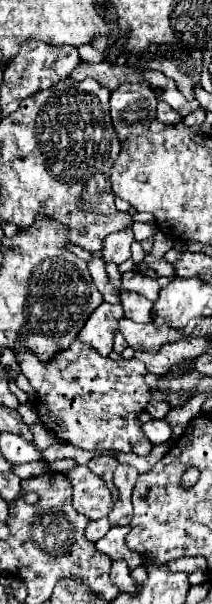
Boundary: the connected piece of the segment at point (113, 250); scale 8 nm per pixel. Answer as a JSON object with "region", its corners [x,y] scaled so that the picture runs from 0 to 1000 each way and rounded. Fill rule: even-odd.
{"region":[[[575,379],[575,382],[547,382],[528,389],[509,389],[491,396],[491,416],[481,416],[481,429],[509,435],[509,432],[538,432],[538,435],[585,435],[594,429],[613,429],[613,406],[632,399],[632,389],[623,389],[623,379]]]}

